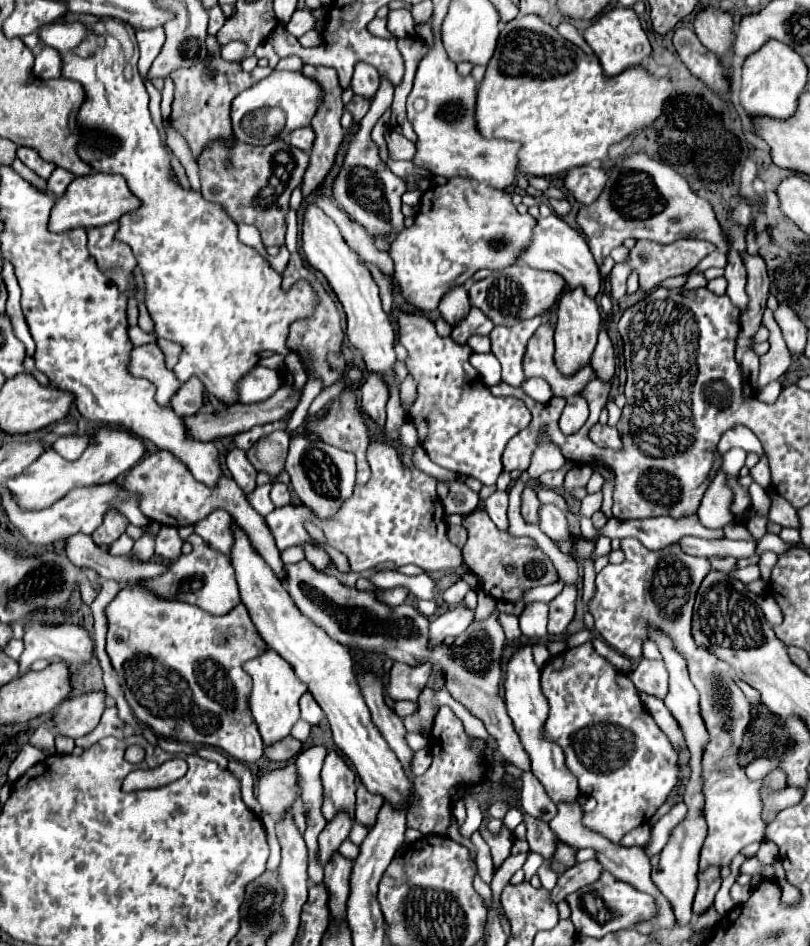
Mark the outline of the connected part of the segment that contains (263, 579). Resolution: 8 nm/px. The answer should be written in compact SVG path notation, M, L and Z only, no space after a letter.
M234 519L232 535L234 545L230 551L230 561L236 571L236 583L240 589L242 603L246 605L258 633L270 645L270 649L274 649L294 667L298 679L308 685L308 691L314 695L316 703L322 707L330 721L334 743L354 763L366 789L372 793L380 793L384 801L392 803L394 807L400 807L402 803L410 807L410 801L414 799L412 783L406 779L402 765L394 757L392 749L374 729L370 711L366 709L366 701L362 699L362 691L354 675L354 661L350 649L326 637L322 629L318 629L308 617L298 613L298 607L286 593L280 579L274 575L270 565L266 565L266 561L258 557L254 545L250 543L250 537L236 525Z

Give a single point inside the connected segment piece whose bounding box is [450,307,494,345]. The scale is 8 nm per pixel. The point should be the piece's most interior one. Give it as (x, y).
(476, 323)

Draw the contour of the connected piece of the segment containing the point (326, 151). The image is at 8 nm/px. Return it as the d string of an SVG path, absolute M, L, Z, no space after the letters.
M304 65L302 67L302 73L306 77L314 77L316 81L322 81L324 89L326 89L326 105L322 105L322 109L318 109L314 121L310 123L310 127L314 129L316 133L316 139L314 139L314 145L312 145L312 151L310 151L310 165L304 173L304 181L302 181L302 195L308 197L312 193L316 193L318 185L324 181L326 173L330 171L332 163L334 163L334 157L336 157L336 151L344 139L344 129L340 125L340 117L344 113L344 103L342 103L342 87L340 87L340 81L338 81L338 75L334 69L330 67L314 67L314 65Z

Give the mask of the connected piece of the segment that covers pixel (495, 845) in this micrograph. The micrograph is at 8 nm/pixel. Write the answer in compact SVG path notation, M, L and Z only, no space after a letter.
M502 827L502 833L500 833L498 837L492 835L490 831L482 831L482 837L484 837L484 841L488 843L488 847L490 847L490 851L492 851L494 865L496 865L496 869L498 869L498 867L502 865L504 857L510 855L510 847L512 847L512 843L514 843L514 835L512 835L512 831L508 831L506 827Z

